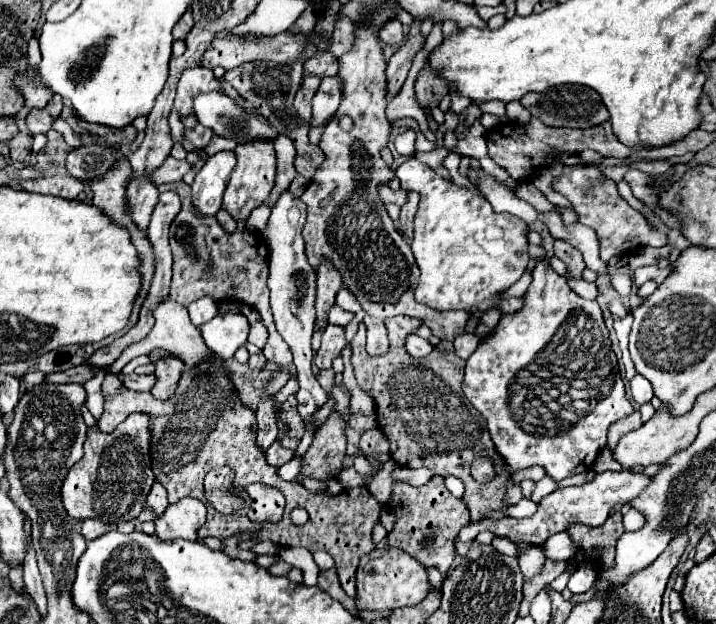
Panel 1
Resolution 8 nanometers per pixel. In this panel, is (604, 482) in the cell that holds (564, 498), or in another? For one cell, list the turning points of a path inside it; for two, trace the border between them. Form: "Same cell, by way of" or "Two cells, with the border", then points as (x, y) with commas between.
Same cell, by way of (584, 494)

